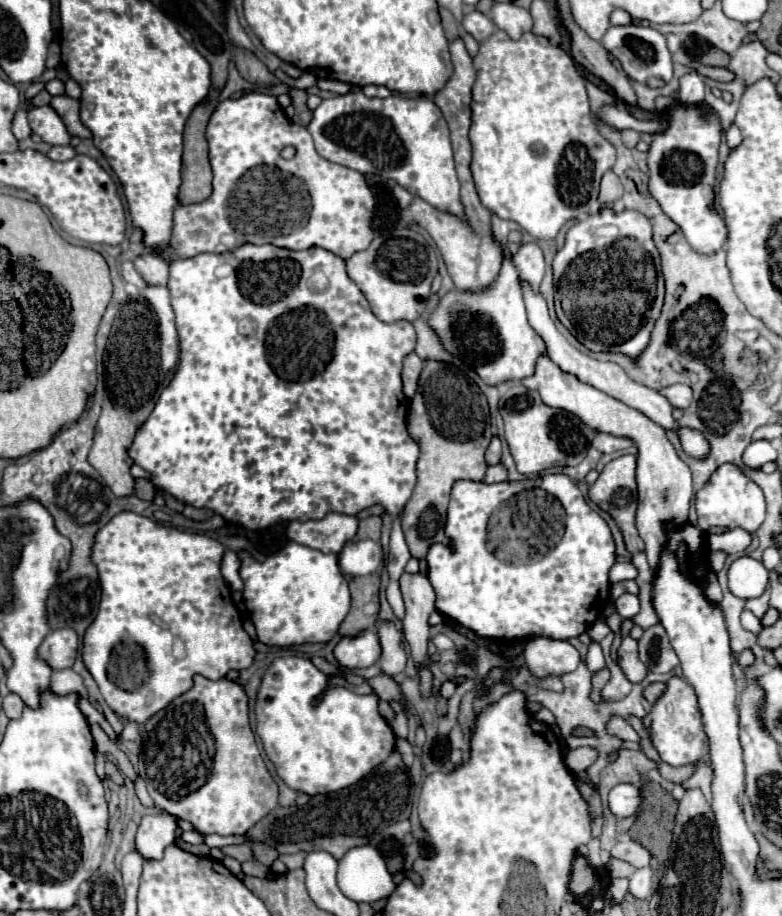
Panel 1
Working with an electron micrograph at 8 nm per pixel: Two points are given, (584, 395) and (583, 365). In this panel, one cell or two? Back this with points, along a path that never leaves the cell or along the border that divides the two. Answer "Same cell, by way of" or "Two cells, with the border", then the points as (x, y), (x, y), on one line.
Two cells, with the border (546, 353), (550, 360), (557, 364), (564, 372), (576, 376), (580, 382), (589, 384), (591, 387), (597, 388), (608, 396), (623, 402)

